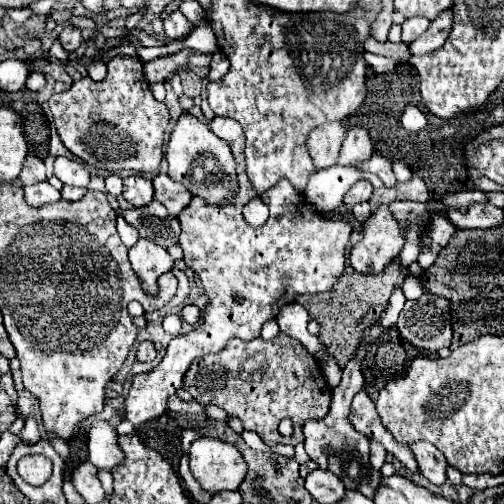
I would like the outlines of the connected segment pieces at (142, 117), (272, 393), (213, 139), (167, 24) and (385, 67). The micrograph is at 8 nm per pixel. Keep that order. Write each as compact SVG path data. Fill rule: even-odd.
M116 54L108 62L108 76L102 82L94 82L90 76L76 80L68 90L52 94L50 110L64 146L88 166L108 172L158 172L170 112L152 96L138 56Z
M284 334L272 342L262 338L250 342L232 338L222 352L196 360L186 372L182 388L188 390L196 402L216 404L230 416L242 420L244 430L256 432L268 446L276 442L296 446L304 438L300 436L302 424L310 418L324 418L330 410L330 392L322 376L316 359L300 342ZM282 418L294 422L294 434L290 438L282 438L278 432Z
M182 114L174 126L174 132L166 150L168 158L168 176L188 188L192 196L200 196L208 200L208 204L224 204L236 196L236 162L228 142L218 138L204 122L190 114Z
M176 10L170 14L170 18L164 20L164 32L172 40L182 40L188 32L192 32L192 22L188 22L186 16Z
M366 52L366 60L368 64L376 70L376 72L390 72L394 66L396 66L396 60L392 58L386 58L386 56L380 56L380 54L372 54L372 52Z

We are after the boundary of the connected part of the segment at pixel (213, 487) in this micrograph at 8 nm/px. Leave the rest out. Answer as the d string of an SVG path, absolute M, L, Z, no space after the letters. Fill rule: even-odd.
M198 438L190 446L190 472L200 486L218 494L222 490L238 490L248 474L242 454L228 442L218 438Z

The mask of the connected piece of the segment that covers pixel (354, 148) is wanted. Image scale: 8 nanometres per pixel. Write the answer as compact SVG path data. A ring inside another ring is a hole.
M354 126L354 128L348 130L348 136L342 144L338 164L340 166L352 166L360 160L370 158L372 152L374 152L374 146L372 146L368 130L364 126Z

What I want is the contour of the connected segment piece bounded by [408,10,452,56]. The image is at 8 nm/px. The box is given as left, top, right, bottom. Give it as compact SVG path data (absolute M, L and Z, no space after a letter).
M446 10L444 14L440 14L436 20L430 22L428 30L420 38L416 38L408 46L410 48L410 54L412 56L422 56L422 54L428 54L428 52L438 50L446 42L448 34L450 34L450 28L452 28L452 12Z

